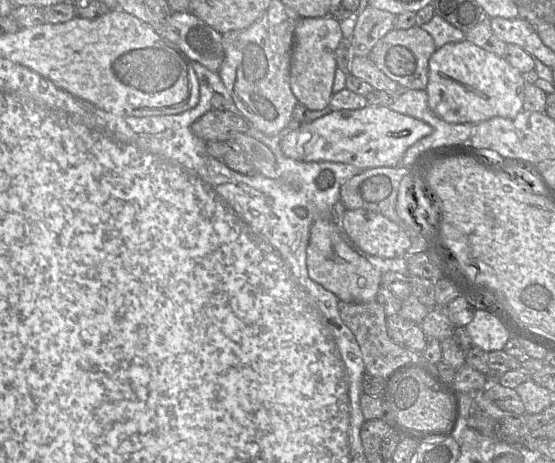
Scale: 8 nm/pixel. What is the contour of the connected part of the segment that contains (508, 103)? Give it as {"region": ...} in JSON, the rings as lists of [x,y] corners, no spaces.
{"region":[[[467,39],[448,43],[435,50],[429,59],[426,92],[430,110],[448,123],[479,123],[493,117],[513,119],[523,110],[526,82],[509,62]]]}

